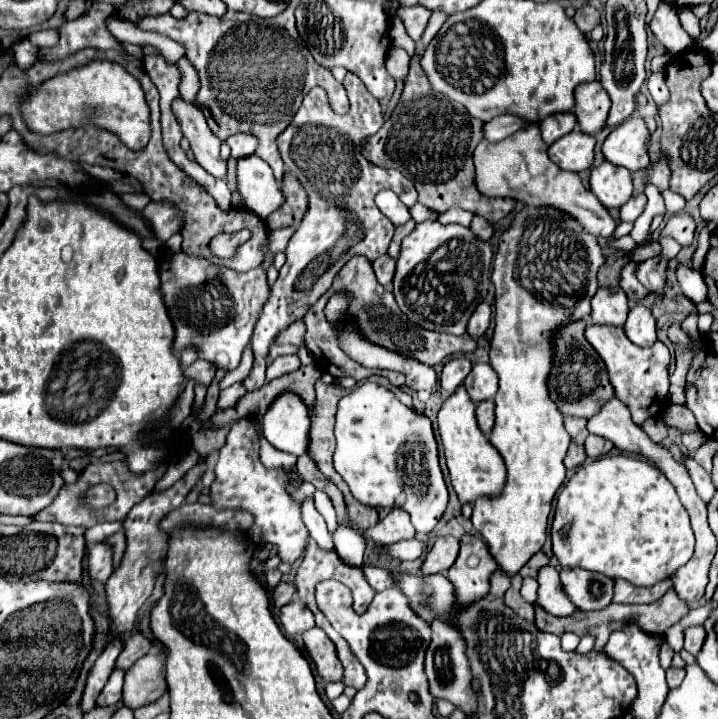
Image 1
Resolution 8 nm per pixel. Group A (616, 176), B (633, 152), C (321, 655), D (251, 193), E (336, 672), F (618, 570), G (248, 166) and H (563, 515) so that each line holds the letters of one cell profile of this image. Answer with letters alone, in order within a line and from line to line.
A
B
C E
D G
F H

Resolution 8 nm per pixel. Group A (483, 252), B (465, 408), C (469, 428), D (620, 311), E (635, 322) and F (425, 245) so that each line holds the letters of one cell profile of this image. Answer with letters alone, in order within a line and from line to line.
A F
B C
D
E

